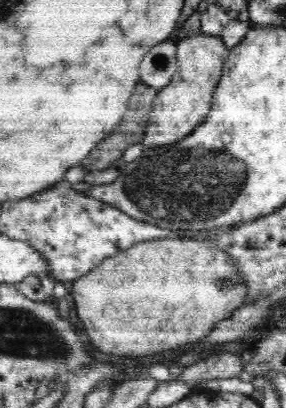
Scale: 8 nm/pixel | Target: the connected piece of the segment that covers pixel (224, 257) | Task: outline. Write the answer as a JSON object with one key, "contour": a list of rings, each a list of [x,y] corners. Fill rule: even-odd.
{"contour":[[[187,237],[136,243],[104,259],[87,275],[73,281],[72,286],[69,295],[75,299],[77,317],[83,323],[89,341],[101,353],[119,357],[137,358],[149,356],[149,353],[170,352],[186,343],[201,340],[217,322],[228,318],[248,301],[247,288],[233,256],[219,246]]]}

